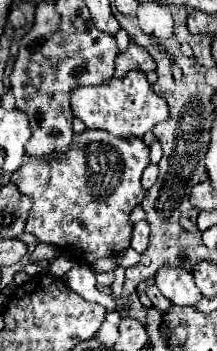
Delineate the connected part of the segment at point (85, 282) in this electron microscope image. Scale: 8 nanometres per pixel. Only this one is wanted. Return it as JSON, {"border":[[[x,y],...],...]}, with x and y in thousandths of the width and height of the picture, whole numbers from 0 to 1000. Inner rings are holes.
{"border":[[[350,749],[309,778],[313,815],[410,860],[447,863],[484,875],[498,886],[535,880],[530,855],[493,840],[475,840],[442,818],[442,789],[415,755]]]}

